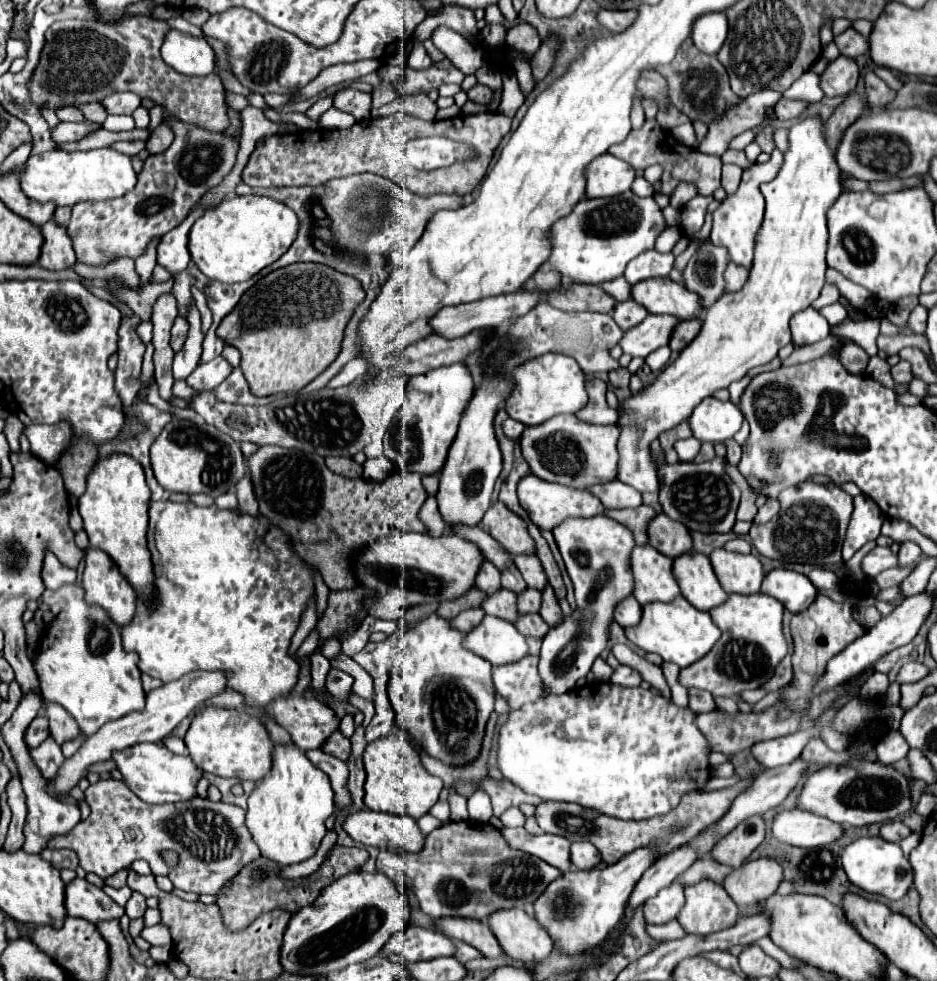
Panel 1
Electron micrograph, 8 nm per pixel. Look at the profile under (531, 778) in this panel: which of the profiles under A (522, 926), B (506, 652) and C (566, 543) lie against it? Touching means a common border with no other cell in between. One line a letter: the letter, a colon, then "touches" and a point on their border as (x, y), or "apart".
A: apart
B: apart
C: touches (561, 693)

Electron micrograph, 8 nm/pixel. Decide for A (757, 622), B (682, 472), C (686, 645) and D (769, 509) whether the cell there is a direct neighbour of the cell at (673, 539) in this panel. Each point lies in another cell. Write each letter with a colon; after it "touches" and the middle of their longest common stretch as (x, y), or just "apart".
A: apart
B: touches (676, 521)
C: apart
D: apart

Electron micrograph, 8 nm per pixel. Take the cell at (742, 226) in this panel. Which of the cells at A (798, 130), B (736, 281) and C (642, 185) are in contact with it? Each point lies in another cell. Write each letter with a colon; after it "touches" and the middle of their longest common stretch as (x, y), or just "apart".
A: touches (764, 208)
B: touches (738, 265)
C: apart

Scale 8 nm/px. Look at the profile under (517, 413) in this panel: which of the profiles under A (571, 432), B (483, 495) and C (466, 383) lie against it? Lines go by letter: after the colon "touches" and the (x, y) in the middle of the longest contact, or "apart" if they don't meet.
A: touches (551, 417)
B: touches (511, 390)
C: apart

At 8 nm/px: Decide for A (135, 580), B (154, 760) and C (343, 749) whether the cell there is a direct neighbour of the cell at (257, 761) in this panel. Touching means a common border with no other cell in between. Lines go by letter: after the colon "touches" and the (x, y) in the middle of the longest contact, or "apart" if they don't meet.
A: apart
B: touches (195, 764)
C: apart

